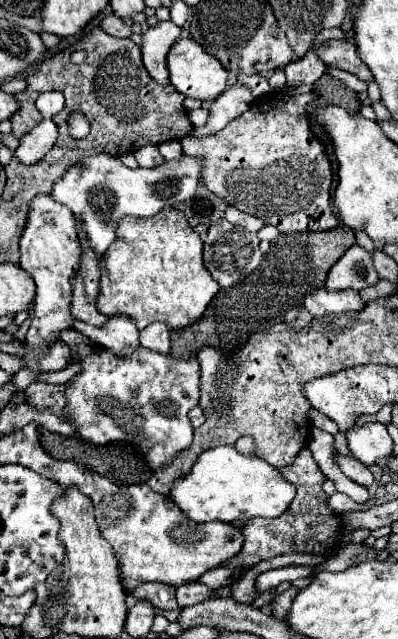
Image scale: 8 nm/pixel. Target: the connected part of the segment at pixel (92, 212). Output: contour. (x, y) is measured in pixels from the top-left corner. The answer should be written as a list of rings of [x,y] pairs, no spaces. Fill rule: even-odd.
[[[98,153],[66,171],[54,185],[54,201],[64,203],[72,209],[76,223],[82,227],[86,239],[90,239],[92,251],[96,251],[98,263],[104,251],[116,241],[116,227],[122,217],[146,219],[154,217],[160,209],[176,207],[190,199],[200,181],[200,159],[184,155],[176,161],[166,161],[154,169],[130,169],[118,157]]]

